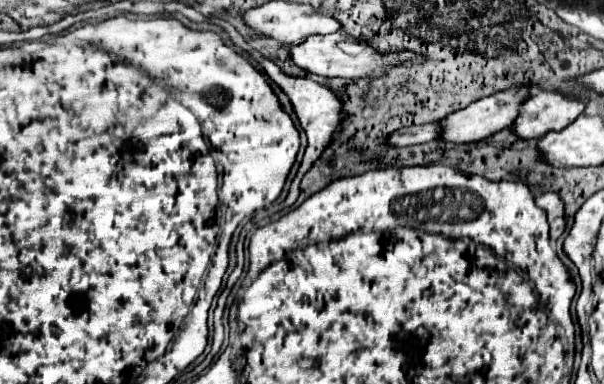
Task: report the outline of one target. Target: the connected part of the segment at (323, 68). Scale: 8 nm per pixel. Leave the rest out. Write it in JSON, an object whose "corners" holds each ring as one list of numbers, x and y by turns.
{"corners":[[330,33,330,35,310,35,306,41,294,45,288,49,290,59,304,71,324,75,324,77,344,77,344,79,356,79,356,77,368,77,374,71,380,73,392,65,398,63,410,63,410,61,422,61,420,55,414,53,398,53,398,55,380,55,376,49,368,47,362,39,354,39,344,33]]}

